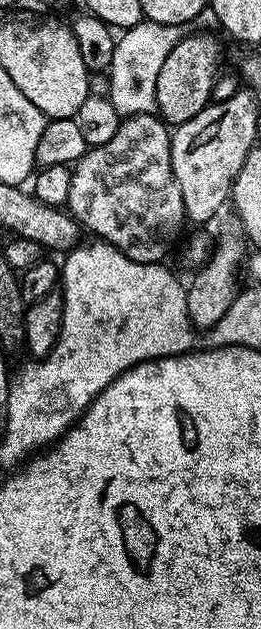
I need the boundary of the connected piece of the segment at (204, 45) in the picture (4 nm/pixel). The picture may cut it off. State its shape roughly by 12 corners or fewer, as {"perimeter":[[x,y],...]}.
{"perimeter":[[187,35],[157,79],[161,118],[175,127],[213,100],[220,41]]}

